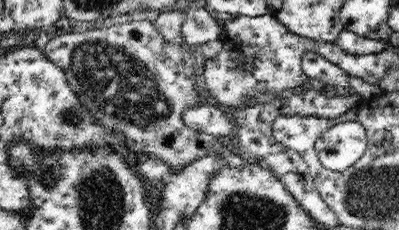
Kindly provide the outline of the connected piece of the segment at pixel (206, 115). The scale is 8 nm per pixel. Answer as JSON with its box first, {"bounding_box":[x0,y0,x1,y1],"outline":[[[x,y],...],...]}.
{"bounding_box":[183,103,235,139],"outline":[[[214,103],[186,108],[183,112],[183,121],[192,130],[220,139],[231,137],[235,130],[235,126],[226,118],[225,113]]]}

